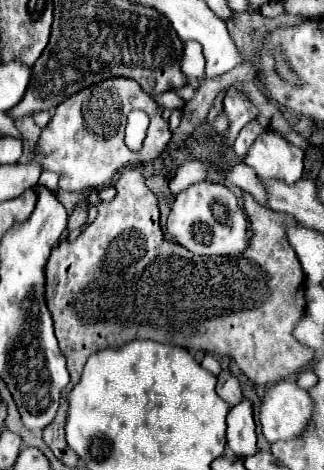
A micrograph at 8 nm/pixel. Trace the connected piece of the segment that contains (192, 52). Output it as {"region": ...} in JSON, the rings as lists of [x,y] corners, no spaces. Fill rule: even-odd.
{"region":[[[186,41],[184,43],[184,51],[182,51],[182,63],[180,69],[184,75],[188,75],[188,79],[198,79],[202,77],[204,71],[204,53],[200,43],[196,41]]]}

